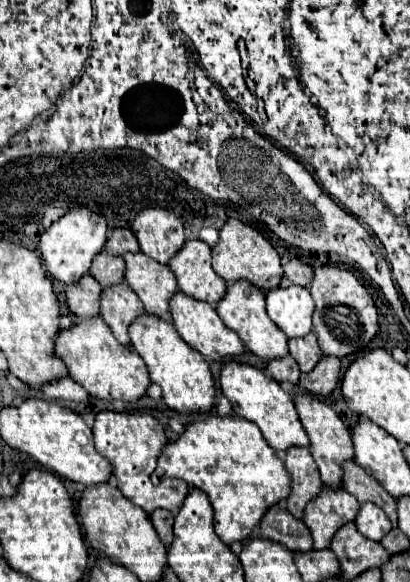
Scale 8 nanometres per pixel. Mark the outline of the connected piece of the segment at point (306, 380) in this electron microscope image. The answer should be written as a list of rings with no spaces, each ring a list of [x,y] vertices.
[[[323,357],[317,367],[309,373],[301,375],[299,387],[313,395],[331,395],[331,391],[337,387],[341,371],[341,361],[337,357]]]

